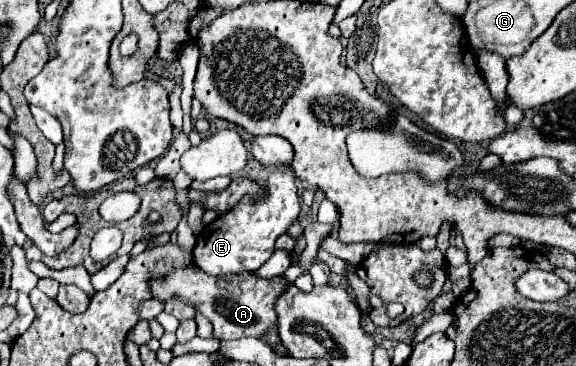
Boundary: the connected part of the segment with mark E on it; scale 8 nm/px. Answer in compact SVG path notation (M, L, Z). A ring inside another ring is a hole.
M290 165L274 169L268 177L266 187L262 187L262 193L264 199L256 203L250 197L242 197L232 211L212 221L210 229L204 229L196 237L196 247L192 251L196 267L200 267L208 275L234 275L256 271L272 257L272 253L276 251L276 239L282 233L288 233L290 225L300 215L300 197L294 185L294 169Z

